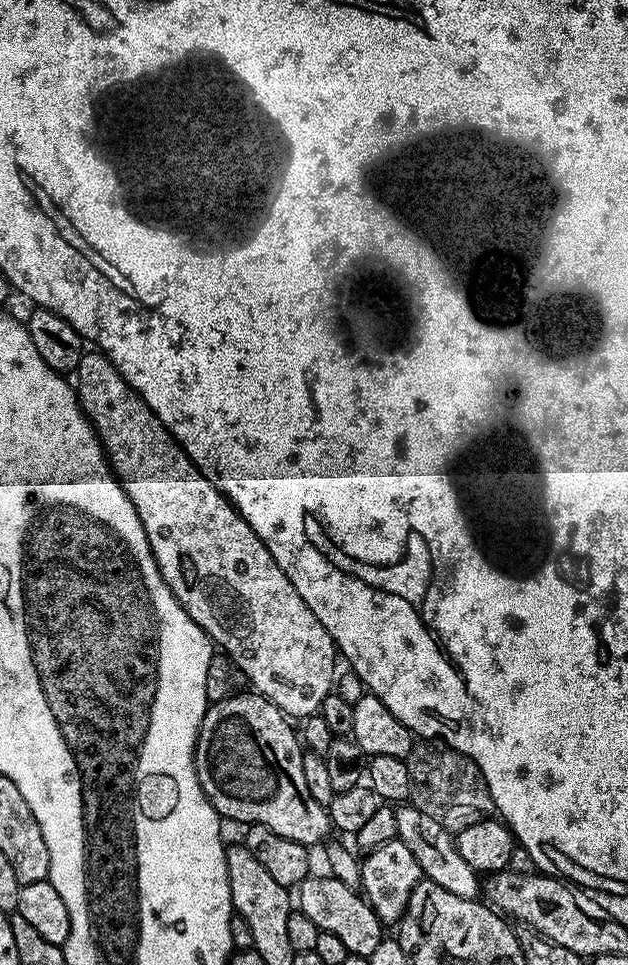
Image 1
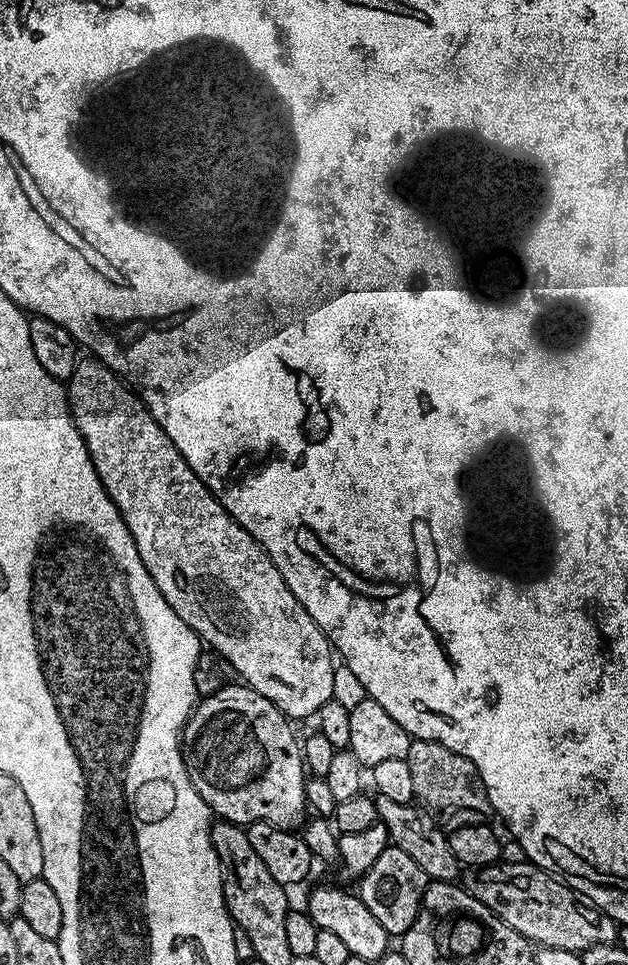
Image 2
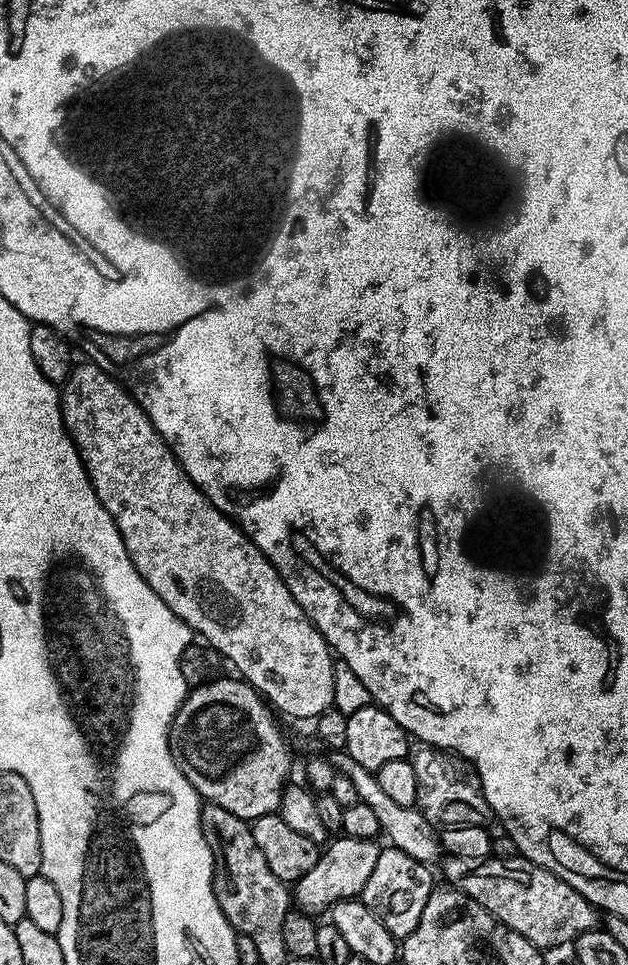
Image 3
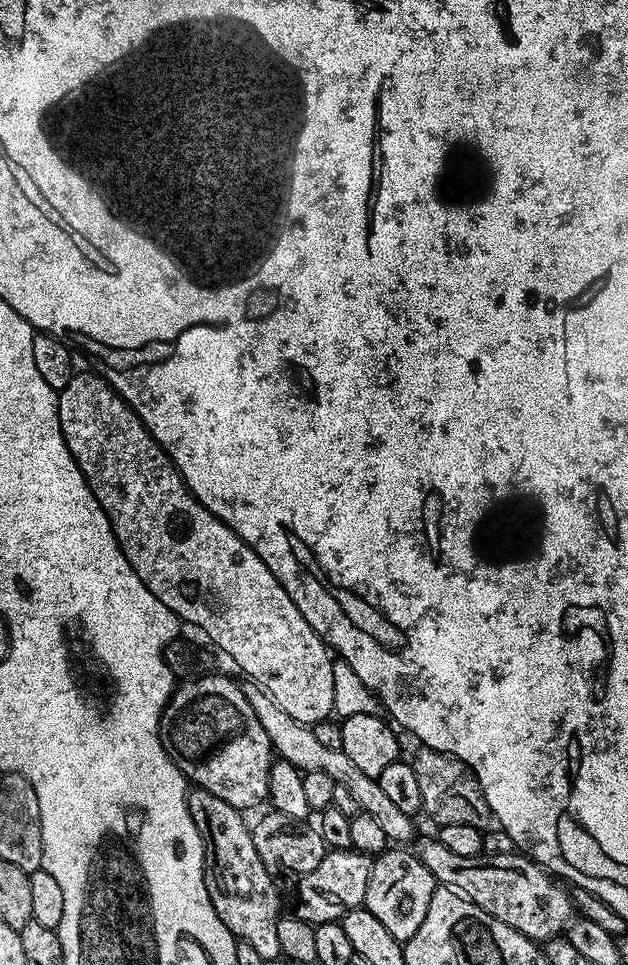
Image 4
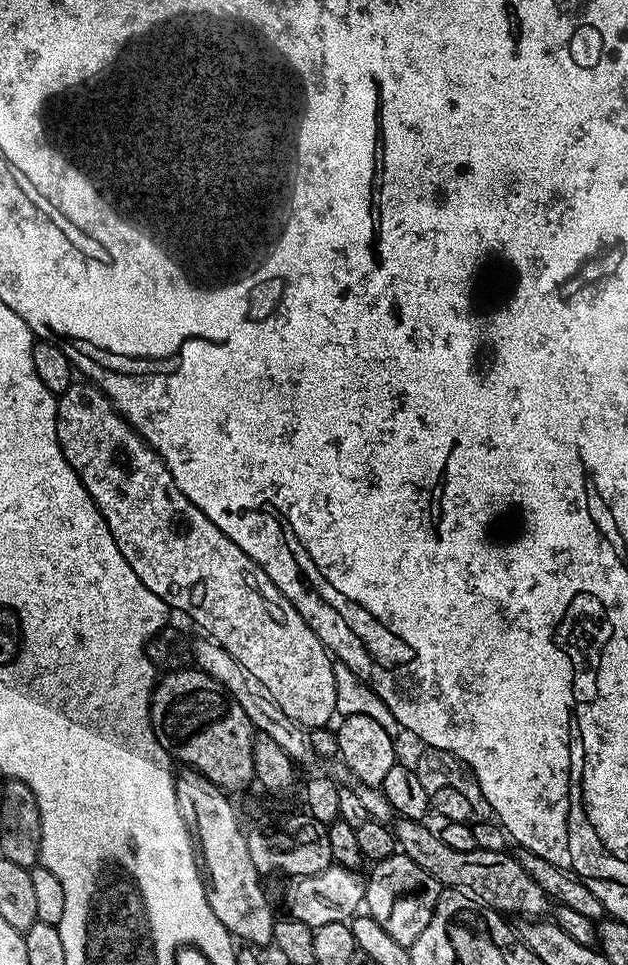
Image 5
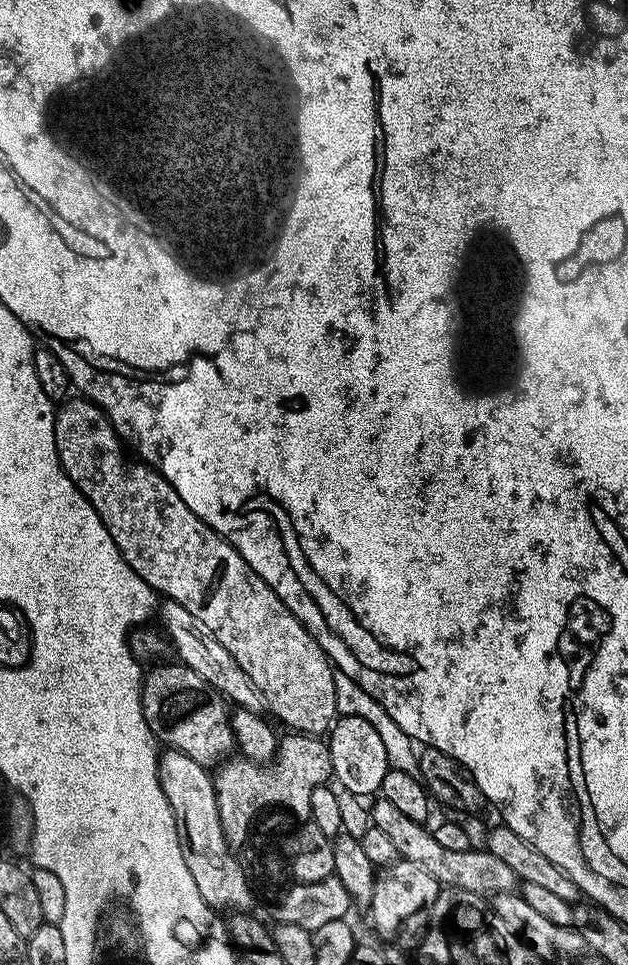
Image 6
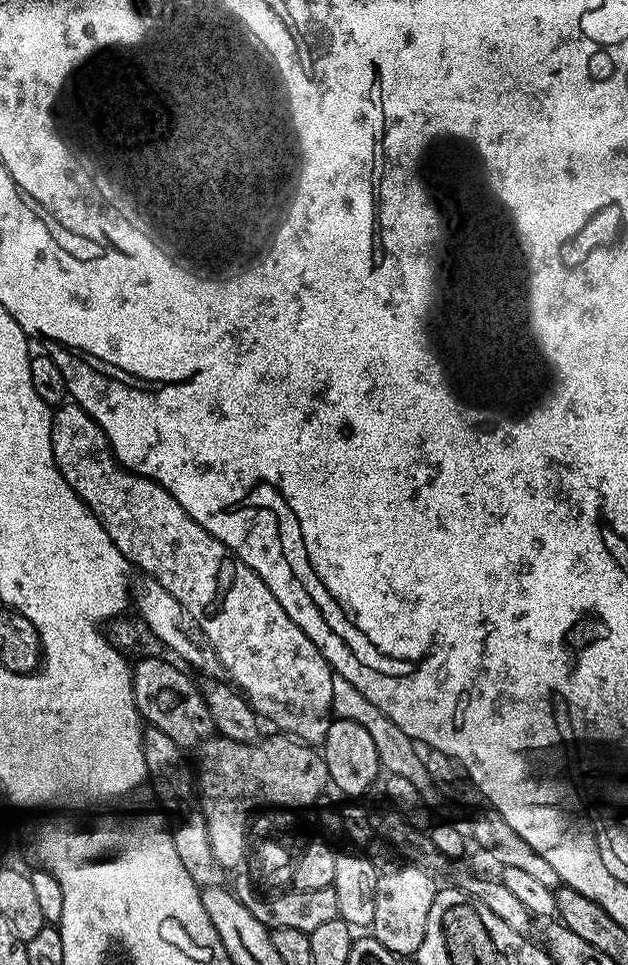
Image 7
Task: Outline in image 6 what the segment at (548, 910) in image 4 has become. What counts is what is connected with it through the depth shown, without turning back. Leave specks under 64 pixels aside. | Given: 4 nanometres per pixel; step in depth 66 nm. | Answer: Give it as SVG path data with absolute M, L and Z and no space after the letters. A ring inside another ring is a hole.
M403 818L392 820L376 820L374 826L383 830L394 842L401 860L414 862L414 866L422 866L430 878L434 878L444 888L461 888L473 892L475 896L491 898L503 892L515 893L518 881L514 870L506 866L499 858L494 858L487 850L450 850L449 852L434 838L432 828L423 824L415 824Z

